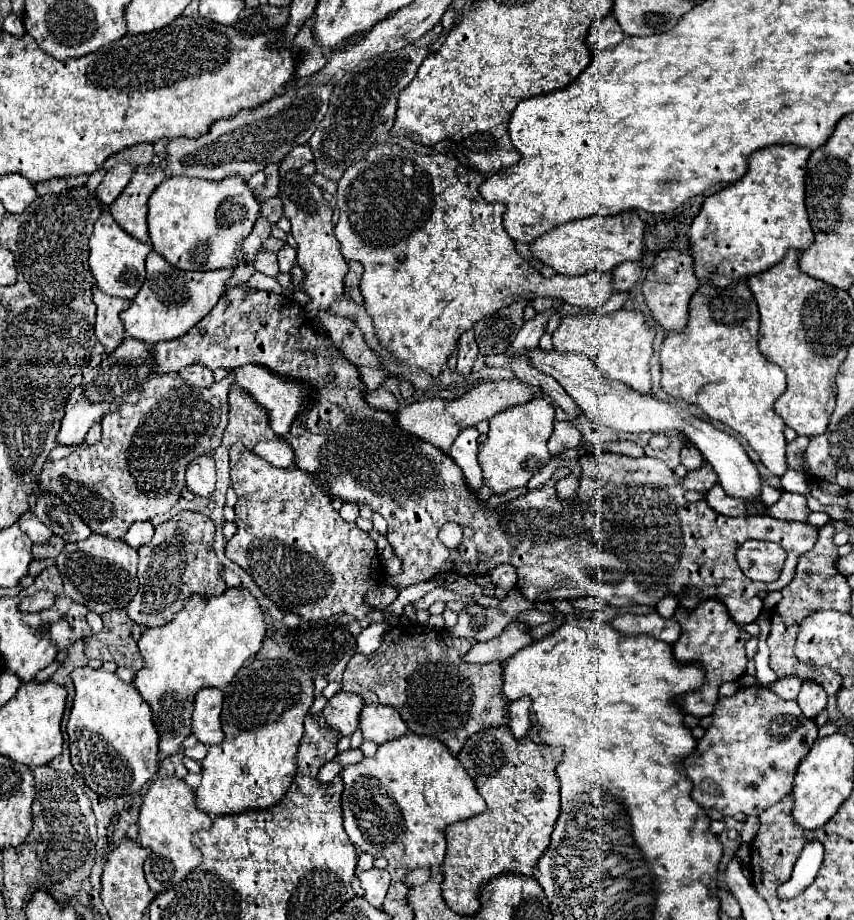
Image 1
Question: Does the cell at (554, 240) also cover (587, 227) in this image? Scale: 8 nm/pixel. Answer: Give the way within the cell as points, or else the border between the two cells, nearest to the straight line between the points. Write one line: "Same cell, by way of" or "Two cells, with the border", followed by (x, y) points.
Same cell, by way of (560, 232)

